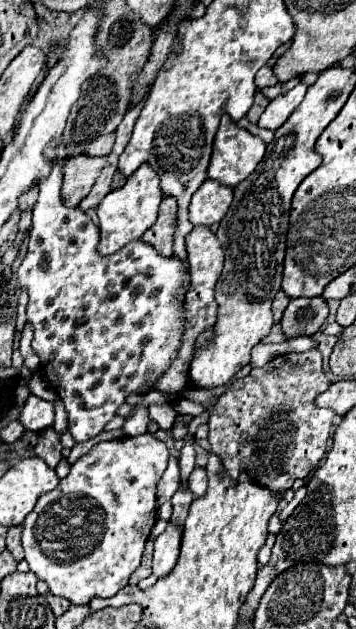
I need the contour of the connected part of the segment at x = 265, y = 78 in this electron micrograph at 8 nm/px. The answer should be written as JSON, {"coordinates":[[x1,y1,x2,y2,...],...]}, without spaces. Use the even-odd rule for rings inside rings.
{"coordinates":[[264,66,264,68,258,70,258,74,256,74,256,88,258,88,258,90,262,90,264,86,274,86,276,82,278,82,278,78,276,78,276,74,272,72,270,66]]}

